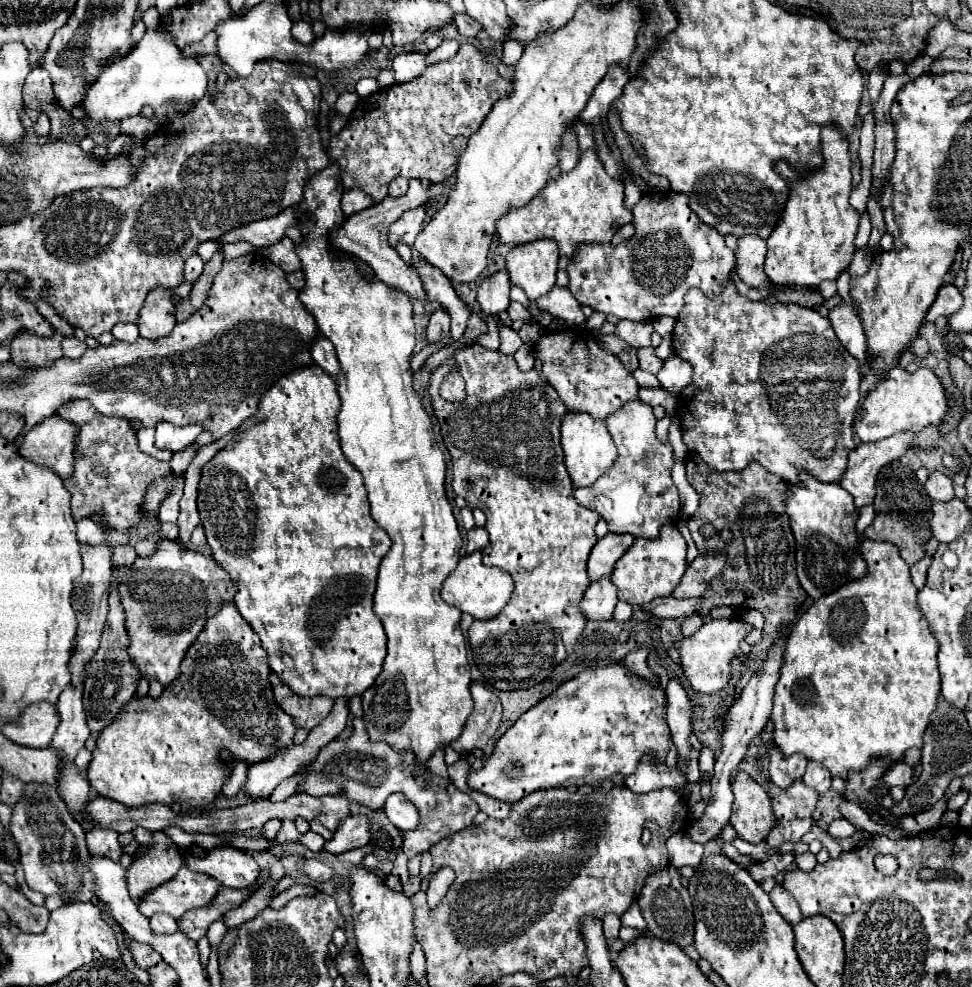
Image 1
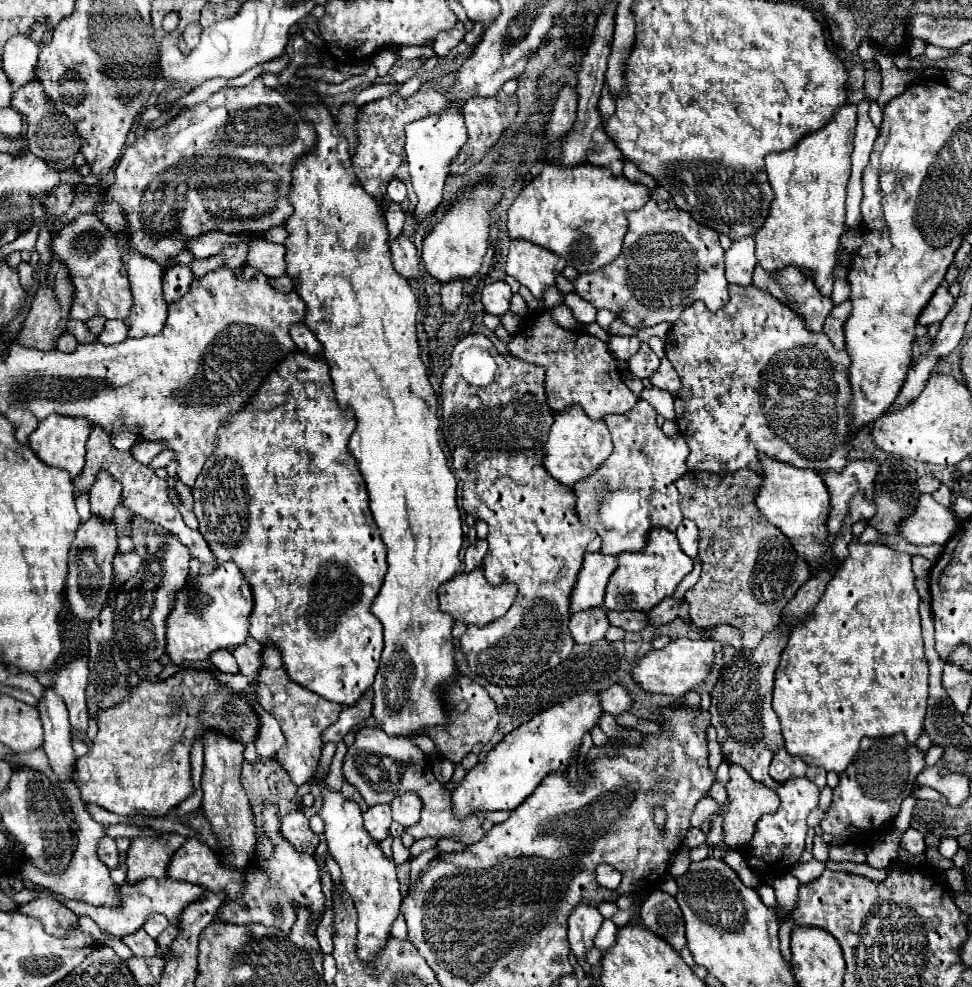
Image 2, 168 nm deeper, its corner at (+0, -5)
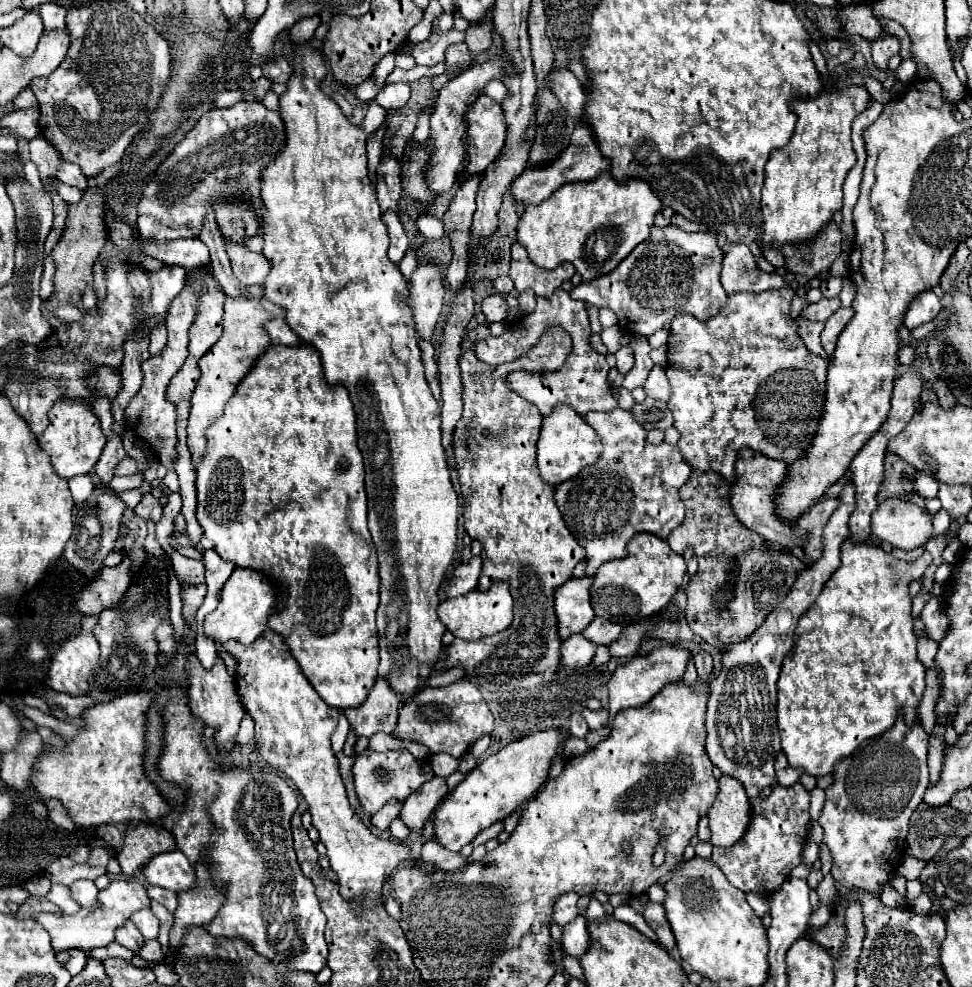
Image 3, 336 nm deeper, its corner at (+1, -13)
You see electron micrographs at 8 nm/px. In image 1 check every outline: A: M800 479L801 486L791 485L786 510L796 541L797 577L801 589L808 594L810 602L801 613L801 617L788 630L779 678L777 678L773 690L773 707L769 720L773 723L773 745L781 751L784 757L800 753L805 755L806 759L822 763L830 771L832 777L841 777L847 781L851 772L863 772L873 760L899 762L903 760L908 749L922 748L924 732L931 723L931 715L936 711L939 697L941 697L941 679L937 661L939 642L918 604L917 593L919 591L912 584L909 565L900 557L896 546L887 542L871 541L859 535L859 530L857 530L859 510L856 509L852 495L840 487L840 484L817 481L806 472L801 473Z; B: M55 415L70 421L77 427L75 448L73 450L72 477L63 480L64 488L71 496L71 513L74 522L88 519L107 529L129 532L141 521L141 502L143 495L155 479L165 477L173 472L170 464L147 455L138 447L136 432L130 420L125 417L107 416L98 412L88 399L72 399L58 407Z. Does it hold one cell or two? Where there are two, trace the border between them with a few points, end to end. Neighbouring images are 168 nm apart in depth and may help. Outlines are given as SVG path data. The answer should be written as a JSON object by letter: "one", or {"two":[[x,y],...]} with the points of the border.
{"A":{"two":[[862,537],[858,550],[866,563],[866,573],[842,584],[827,595],[810,601]]},"B":"one"}

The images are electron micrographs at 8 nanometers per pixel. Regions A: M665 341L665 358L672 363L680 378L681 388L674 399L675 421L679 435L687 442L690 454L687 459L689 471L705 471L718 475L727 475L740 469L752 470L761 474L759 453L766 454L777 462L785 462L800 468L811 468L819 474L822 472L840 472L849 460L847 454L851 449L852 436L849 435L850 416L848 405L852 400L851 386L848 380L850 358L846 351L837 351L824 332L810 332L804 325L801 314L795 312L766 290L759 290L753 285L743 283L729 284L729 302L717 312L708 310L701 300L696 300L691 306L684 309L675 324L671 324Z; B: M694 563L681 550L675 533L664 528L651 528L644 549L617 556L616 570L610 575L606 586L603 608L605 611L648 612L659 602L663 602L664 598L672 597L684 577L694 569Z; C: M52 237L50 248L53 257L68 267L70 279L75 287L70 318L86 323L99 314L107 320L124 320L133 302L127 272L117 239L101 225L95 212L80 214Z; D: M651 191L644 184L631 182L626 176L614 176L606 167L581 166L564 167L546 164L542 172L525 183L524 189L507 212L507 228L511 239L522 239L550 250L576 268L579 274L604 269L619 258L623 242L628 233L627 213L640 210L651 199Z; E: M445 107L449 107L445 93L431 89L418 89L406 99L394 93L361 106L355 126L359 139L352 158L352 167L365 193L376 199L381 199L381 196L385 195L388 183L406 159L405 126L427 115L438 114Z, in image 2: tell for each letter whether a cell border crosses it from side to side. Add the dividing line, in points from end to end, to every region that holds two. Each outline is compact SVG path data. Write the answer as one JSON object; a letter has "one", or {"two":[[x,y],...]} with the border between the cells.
{"A":"one","B":"one","C":"one","D":"one","E":"one"}

